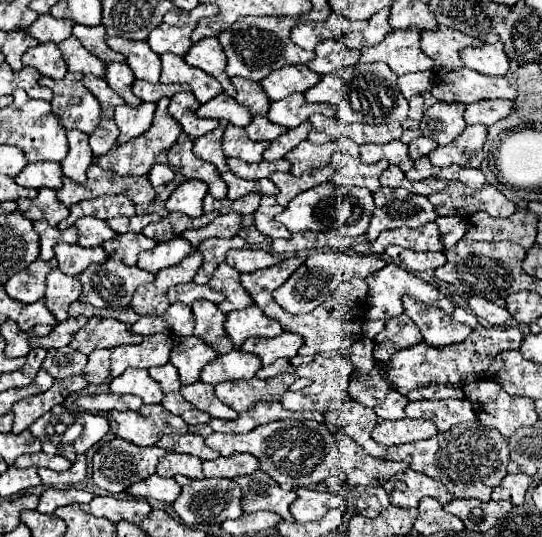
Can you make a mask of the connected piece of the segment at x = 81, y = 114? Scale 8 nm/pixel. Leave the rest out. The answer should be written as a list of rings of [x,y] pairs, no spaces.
[[[67,72],[61,80],[51,80],[47,76],[39,78],[41,86],[53,92],[51,106],[61,118],[65,130],[81,130],[91,134],[101,118],[99,100],[81,84],[79,72]]]

